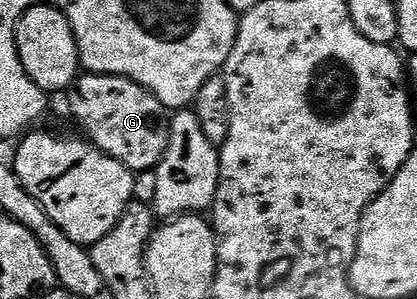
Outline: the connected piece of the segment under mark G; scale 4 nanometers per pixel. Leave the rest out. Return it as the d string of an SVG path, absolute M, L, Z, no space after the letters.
M84 73L67 92L68 107L92 146L105 151L133 173L157 167L166 153L170 111L142 85L117 75Z

